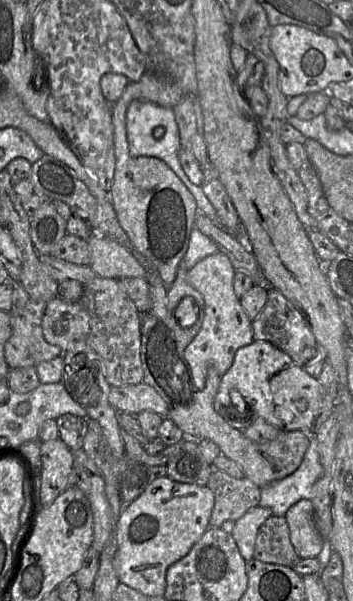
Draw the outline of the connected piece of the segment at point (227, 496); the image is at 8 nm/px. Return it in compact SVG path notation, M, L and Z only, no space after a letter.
M214 469L207 487L214 494L209 527L220 527L225 521L236 521L249 509L258 506L260 488L246 477L237 479Z

